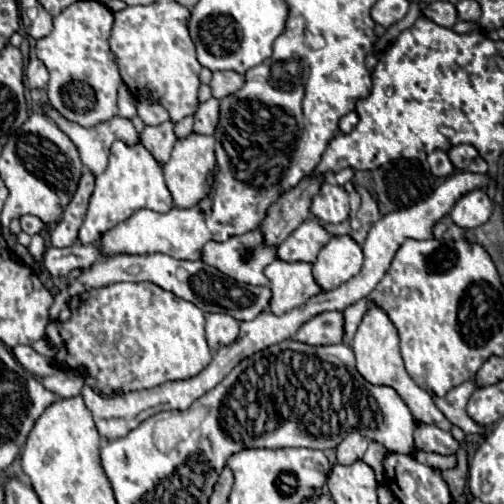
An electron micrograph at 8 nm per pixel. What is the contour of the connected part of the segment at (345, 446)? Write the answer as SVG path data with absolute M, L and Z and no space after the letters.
M358 432L348 434L336 448L338 462L340 464L352 464L364 456L366 448L368 448L368 440L362 434L358 434Z

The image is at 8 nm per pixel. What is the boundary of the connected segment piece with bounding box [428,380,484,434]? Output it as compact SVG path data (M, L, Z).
M470 380L469 382L460 384L460 386L456 386L456 388L452 388L446 396L436 396L434 392L428 392L428 394L432 396L432 400L434 400L434 404L438 406L438 410L440 410L454 426L462 428L466 434L478 434L478 432L484 434L484 426L476 424L474 420L470 420L470 418L466 416L466 405L475 389L476 384L474 384L474 380Z

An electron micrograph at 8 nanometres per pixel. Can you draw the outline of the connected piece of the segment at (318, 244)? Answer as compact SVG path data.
M312 218L304 220L280 246L278 246L278 258L286 262L314 262L320 248L326 246L326 242L332 238L324 230L324 226Z

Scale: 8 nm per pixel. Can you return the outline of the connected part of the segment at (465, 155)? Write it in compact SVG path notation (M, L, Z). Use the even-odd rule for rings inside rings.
M458 144L448 150L448 156L450 156L452 164L456 166L456 170L466 170L468 164L478 156L478 150L470 144Z

